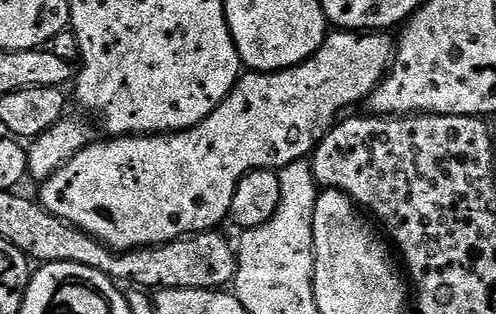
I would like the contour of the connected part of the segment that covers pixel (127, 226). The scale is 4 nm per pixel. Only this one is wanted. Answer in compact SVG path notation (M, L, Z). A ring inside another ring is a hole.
M335 29L324 39L322 47L318 47L311 56L303 63L298 63L295 67L288 67L286 71L256 71L254 73L240 74L235 88L232 89L225 101L205 121L201 121L196 127L189 128L188 131L172 131L170 133L160 133L157 135L121 135L108 138L108 143L92 141L88 147L83 147L68 161L63 163L59 169L47 179L42 180L43 187L37 194L38 202L43 204L43 208L53 217L89 233L94 239L101 242L113 251L125 252L134 251L136 247L157 247L161 243L172 243L174 239L182 239L188 235L214 231L220 225L219 222L225 220L231 214L231 202L233 193L237 185L251 171L261 171L264 169L278 169L289 165L298 159L307 159L315 150L315 144L319 142L321 136L330 131L333 124L344 114L346 107L351 106L361 97L366 98L387 73L387 69L393 58L393 39L387 33L360 33L358 31L344 31Z

